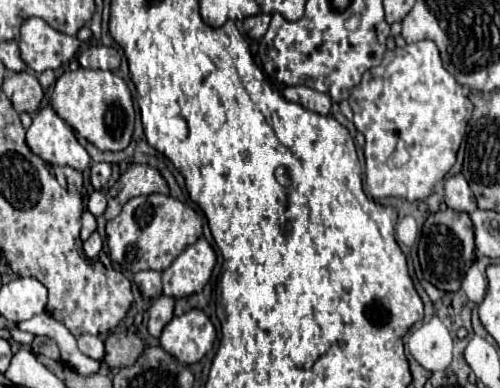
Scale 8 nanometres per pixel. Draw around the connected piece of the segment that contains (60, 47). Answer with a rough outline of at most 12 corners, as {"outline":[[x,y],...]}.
{"outline":[[42,18],[20,30],[20,54],[36,74],[58,70],[78,52],[78,38]]}

